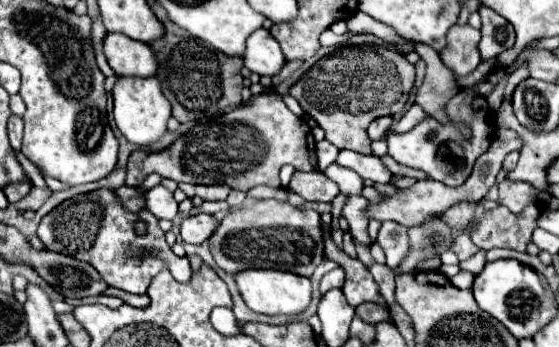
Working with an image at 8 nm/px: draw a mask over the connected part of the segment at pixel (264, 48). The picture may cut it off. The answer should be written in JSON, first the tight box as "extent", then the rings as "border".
{"extent":[243,27,285,77],"border":[[[261,27],[261,29],[253,31],[247,39],[243,63],[249,71],[253,71],[257,75],[273,77],[281,71],[285,57],[283,57],[279,43],[275,41],[275,37],[267,29]]]}

